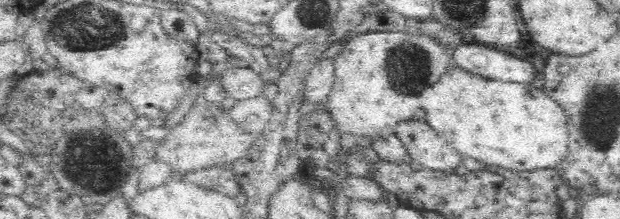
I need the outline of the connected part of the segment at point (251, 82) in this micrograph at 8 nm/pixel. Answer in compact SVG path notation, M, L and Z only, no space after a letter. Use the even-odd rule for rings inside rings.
M249 66L227 69L220 75L218 81L225 88L226 96L231 97L235 102L263 95L266 86L261 74Z

